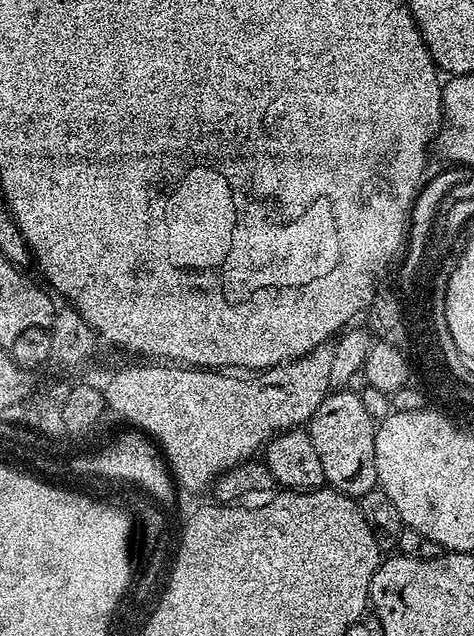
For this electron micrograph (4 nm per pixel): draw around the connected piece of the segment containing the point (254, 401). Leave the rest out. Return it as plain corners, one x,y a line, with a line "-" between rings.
327,341
293,362
283,362
280,366
272,366
269,370
251,376
237,376
232,372
201,370
179,364
128,366
118,371
102,391
107,409
116,413
122,421
129,422
132,425
129,427
154,440
174,474
176,471
177,476
188,484
202,486
215,483
227,470
255,459
272,439
279,438
287,430
303,427
309,422
318,412
322,400
326,400
333,389
334,383
330,376
333,360
334,345

